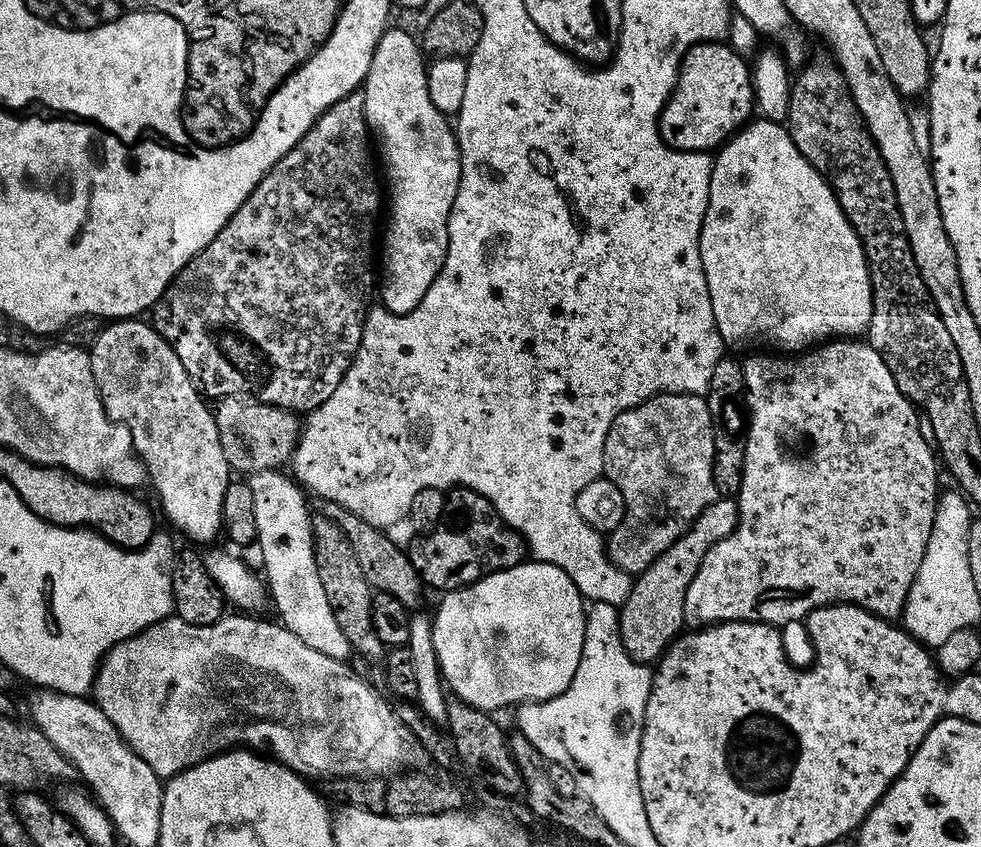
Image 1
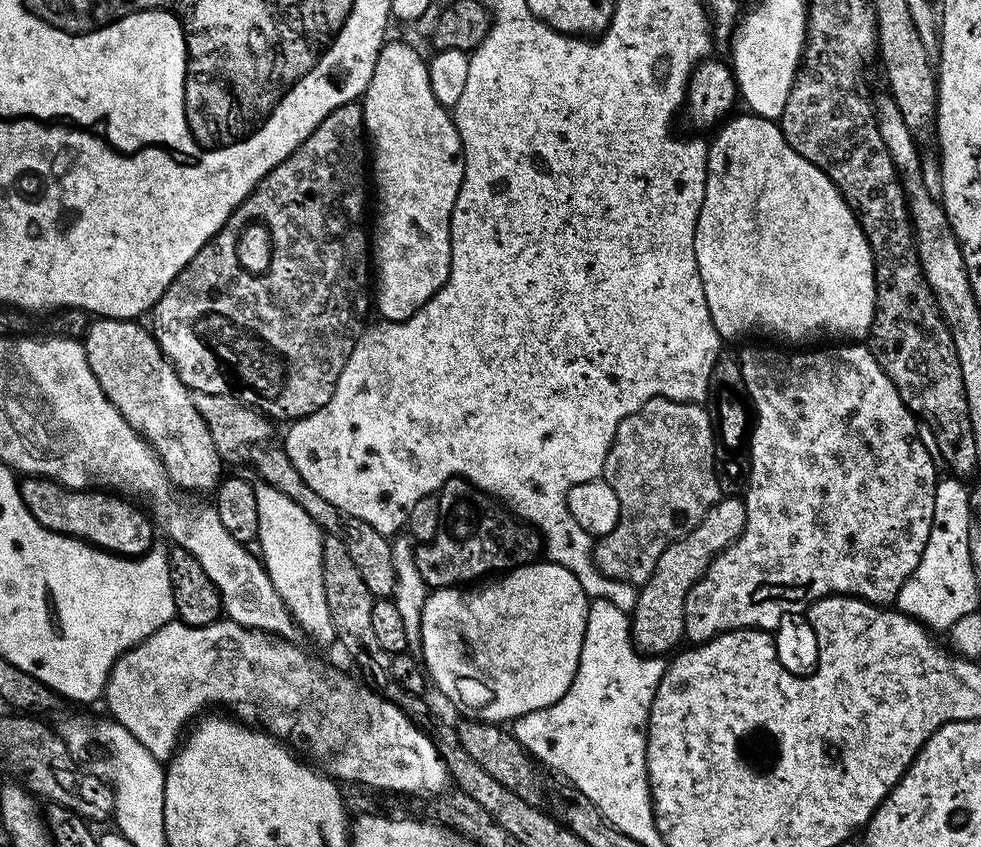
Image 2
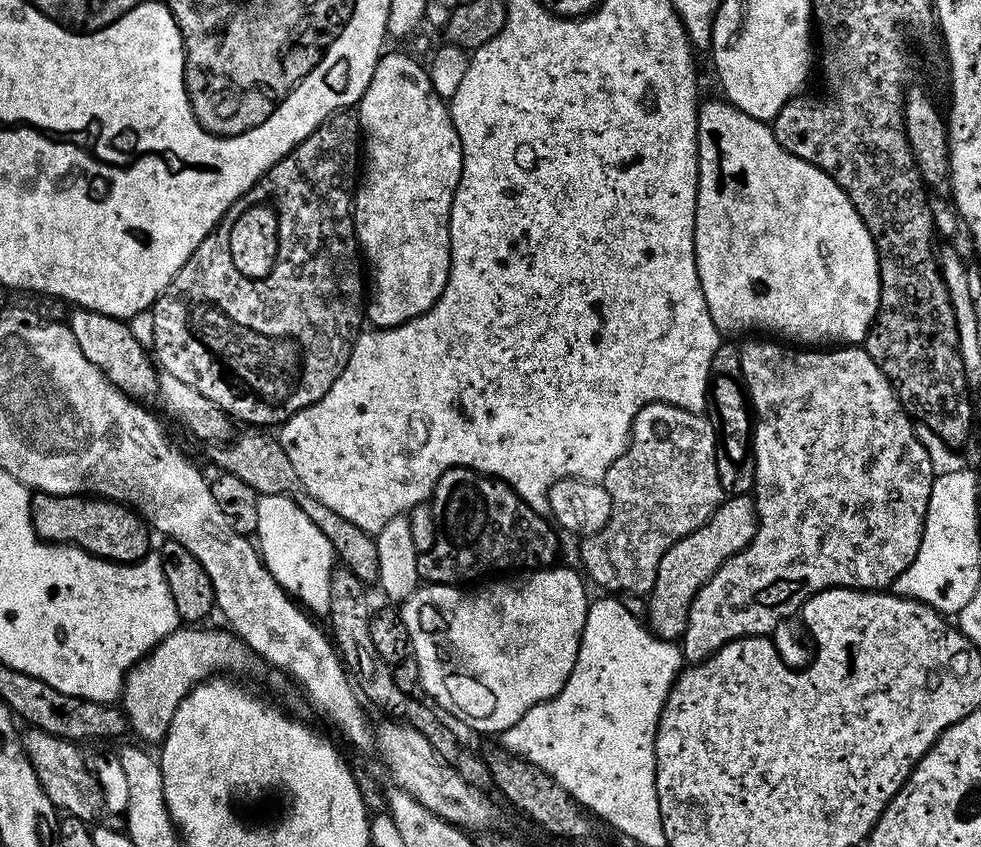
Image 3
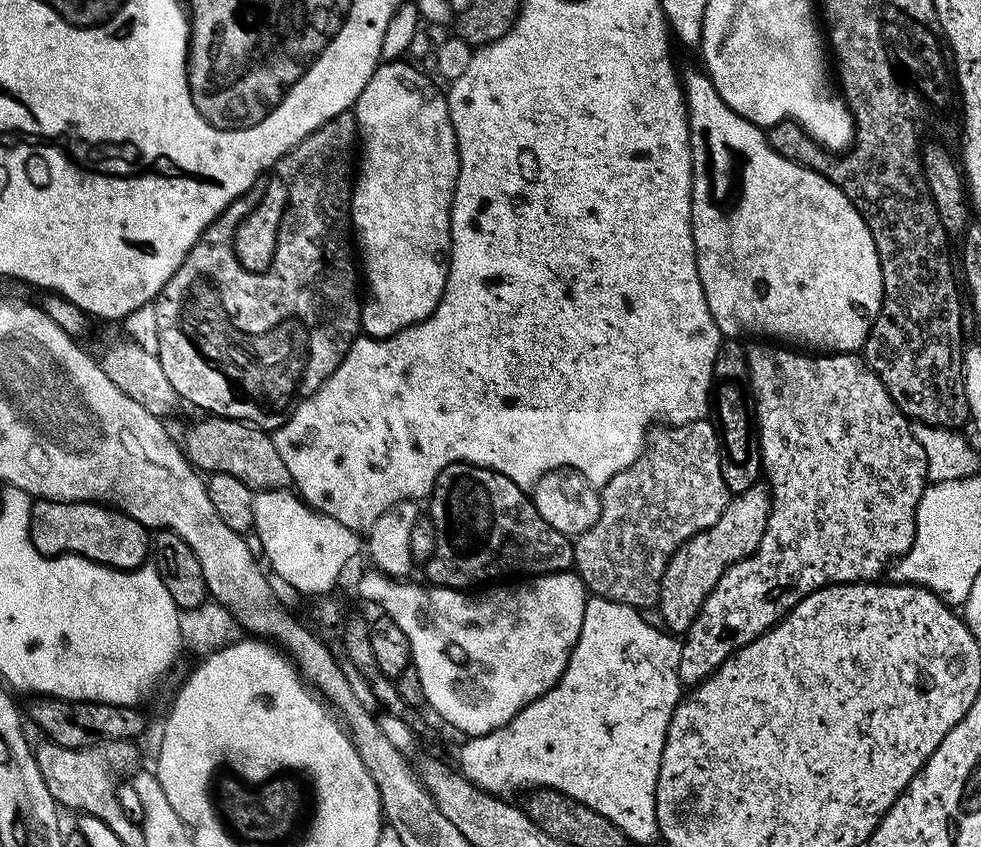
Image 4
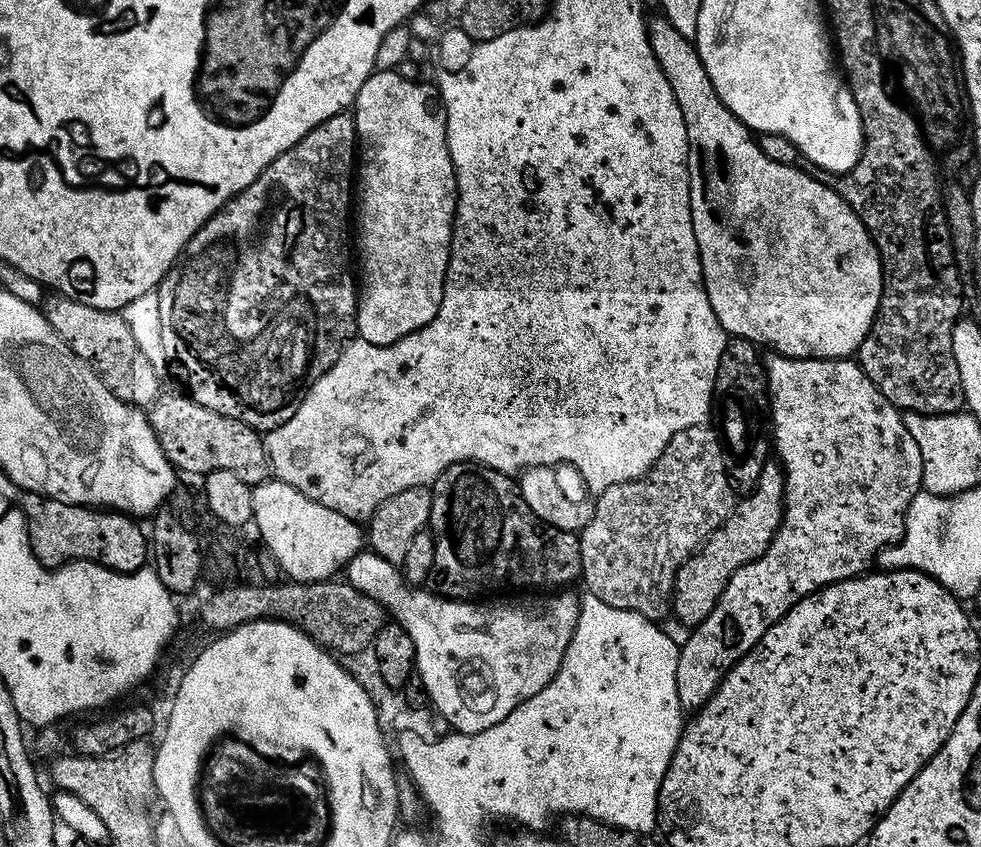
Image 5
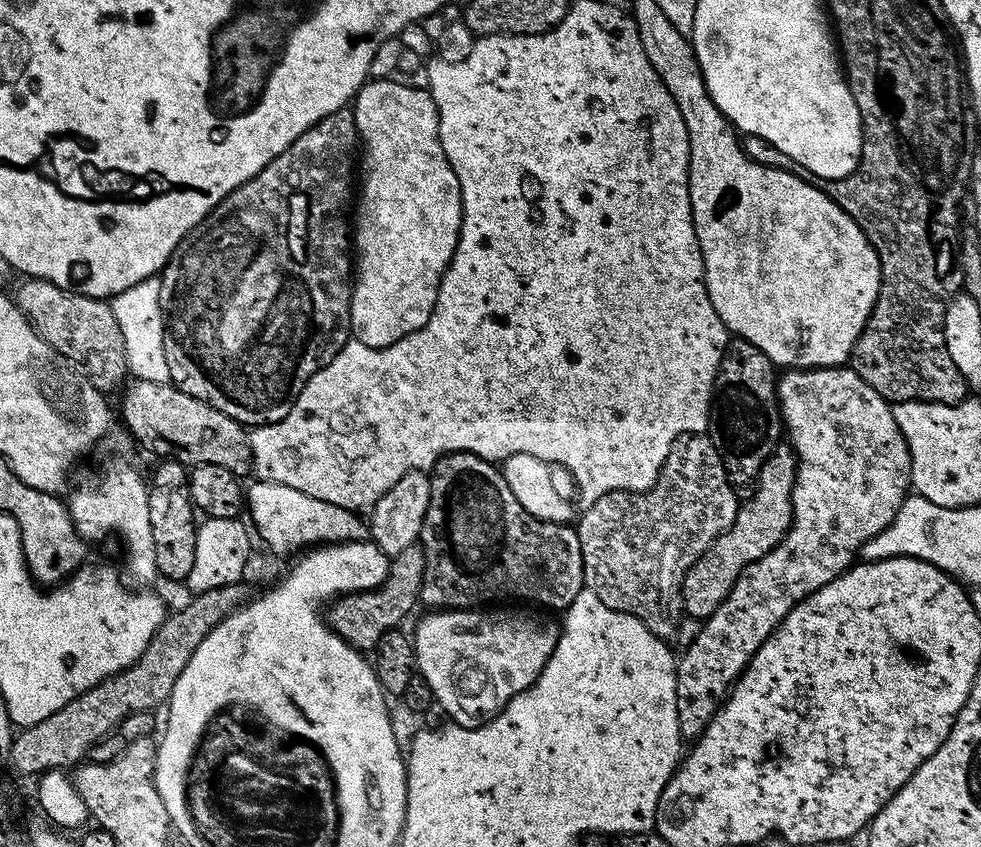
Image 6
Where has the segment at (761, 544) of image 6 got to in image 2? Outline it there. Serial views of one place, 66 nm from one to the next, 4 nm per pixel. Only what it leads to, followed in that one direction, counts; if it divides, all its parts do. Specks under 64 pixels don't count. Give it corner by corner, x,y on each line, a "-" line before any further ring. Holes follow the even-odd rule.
721,496
720,501
680,540
676,540
658,558
654,574
636,593
636,605
630,614
632,642
641,653
663,657
663,652
671,653
681,647
684,640
684,603
686,594
706,574
710,562
717,552
726,550
742,534
746,526
746,506
738,496
-
680,644
680,645
679,645
-
672,648
672,649
671,649

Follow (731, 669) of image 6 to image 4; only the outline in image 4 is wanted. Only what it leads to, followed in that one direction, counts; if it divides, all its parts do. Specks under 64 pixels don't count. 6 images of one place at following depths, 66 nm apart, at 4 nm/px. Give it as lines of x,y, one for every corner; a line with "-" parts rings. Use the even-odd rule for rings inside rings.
772,342
753,344
756,345
747,349
748,377
752,383
751,393
756,410
756,427
760,430
760,463
768,490
772,494
770,518
766,526
766,534
762,534
762,542
758,542
758,550
742,558
742,562
734,562
734,566
730,566
730,570
726,570
726,574
718,578
718,586
714,586
706,602
702,602
702,610
698,618
694,618
690,630
683,633
678,674
680,683
684,686
695,686
710,674
714,674
714,670
718,670
718,666
722,666
722,662
726,662
730,654
754,642
754,638
758,638
763,632
780,623
788,615
789,610
798,602
802,602
802,598
806,598
810,593
817,592
820,588
828,588
831,584
862,584
879,581
885,575
889,565
910,550
916,533
918,502
929,483
926,454
918,438
912,433
912,424
908,417
901,414
896,403
890,398
888,387
873,374
871,368
859,355
806,354
810,356
795,356
791,352
793,349
788,346
777,346

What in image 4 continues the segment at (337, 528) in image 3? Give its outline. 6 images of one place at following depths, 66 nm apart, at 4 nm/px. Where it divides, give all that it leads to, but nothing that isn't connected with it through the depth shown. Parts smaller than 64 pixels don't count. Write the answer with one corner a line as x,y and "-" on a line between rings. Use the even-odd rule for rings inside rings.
205,415
204,420
192,424
188,433
182,439
182,447
189,464
204,474
221,472
238,478
238,482
246,482
246,486
256,492
274,492
277,490
288,490
293,487
290,478
290,470
282,463
278,455
278,448
274,446
271,435
265,429
258,428
254,424
246,424
243,420
228,420
225,416

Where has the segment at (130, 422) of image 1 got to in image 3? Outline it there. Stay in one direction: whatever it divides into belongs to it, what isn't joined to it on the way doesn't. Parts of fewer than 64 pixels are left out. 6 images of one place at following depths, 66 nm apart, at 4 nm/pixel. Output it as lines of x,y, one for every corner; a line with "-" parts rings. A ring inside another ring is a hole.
73,307
66,323
71,333
74,334
74,342
90,358
90,362
107,378
117,390
136,402
144,402
147,396
155,397
158,392
158,368
150,355
149,349
134,338
131,327
123,320
116,317
104,315
101,312
90,312
88,308

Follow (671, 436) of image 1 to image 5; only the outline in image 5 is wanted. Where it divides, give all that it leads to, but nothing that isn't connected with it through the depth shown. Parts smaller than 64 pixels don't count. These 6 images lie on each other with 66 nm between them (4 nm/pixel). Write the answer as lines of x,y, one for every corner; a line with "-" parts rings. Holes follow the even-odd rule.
699,424
674,434
674,438
670,438
670,442
664,448
664,453
653,462
652,469
636,480
612,484
606,491
595,497
590,522
586,522
584,529
578,533
580,537
580,574
582,584
588,587
585,588
587,595
602,598
602,602
607,602
610,606
618,606
618,610
630,610
634,614
642,614
647,620
659,622
667,617
672,610
672,591
678,570
692,557
693,552
703,544
706,537
724,523
724,519
730,514
733,503
734,493
728,481
728,471
724,465
724,448
720,444
720,437
716,435
715,427

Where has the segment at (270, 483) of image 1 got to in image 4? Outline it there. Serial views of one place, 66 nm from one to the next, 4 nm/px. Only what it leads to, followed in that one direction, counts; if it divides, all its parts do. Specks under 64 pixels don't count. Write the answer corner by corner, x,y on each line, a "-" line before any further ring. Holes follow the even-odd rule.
291,491
256,492
255,498
254,532
260,535
267,567
272,567
296,592
305,592
308,596
326,595
335,586
340,571
355,558
359,548
361,551
361,537
334,517
309,508

